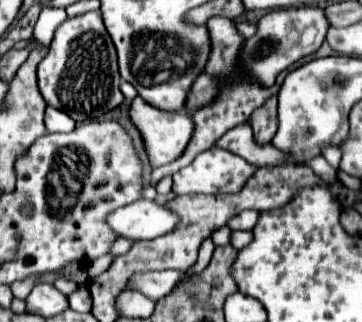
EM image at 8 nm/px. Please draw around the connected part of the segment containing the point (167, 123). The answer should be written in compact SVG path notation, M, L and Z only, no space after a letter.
M134 97L132 107L130 107L130 119L134 121L134 125L140 129L144 137L144 145L146 145L152 167L160 167L160 165L176 161L182 155L182 151L186 149L186 145L190 143L190 137L194 135L194 121L190 113L186 111L168 113L164 109L148 105L142 97Z

